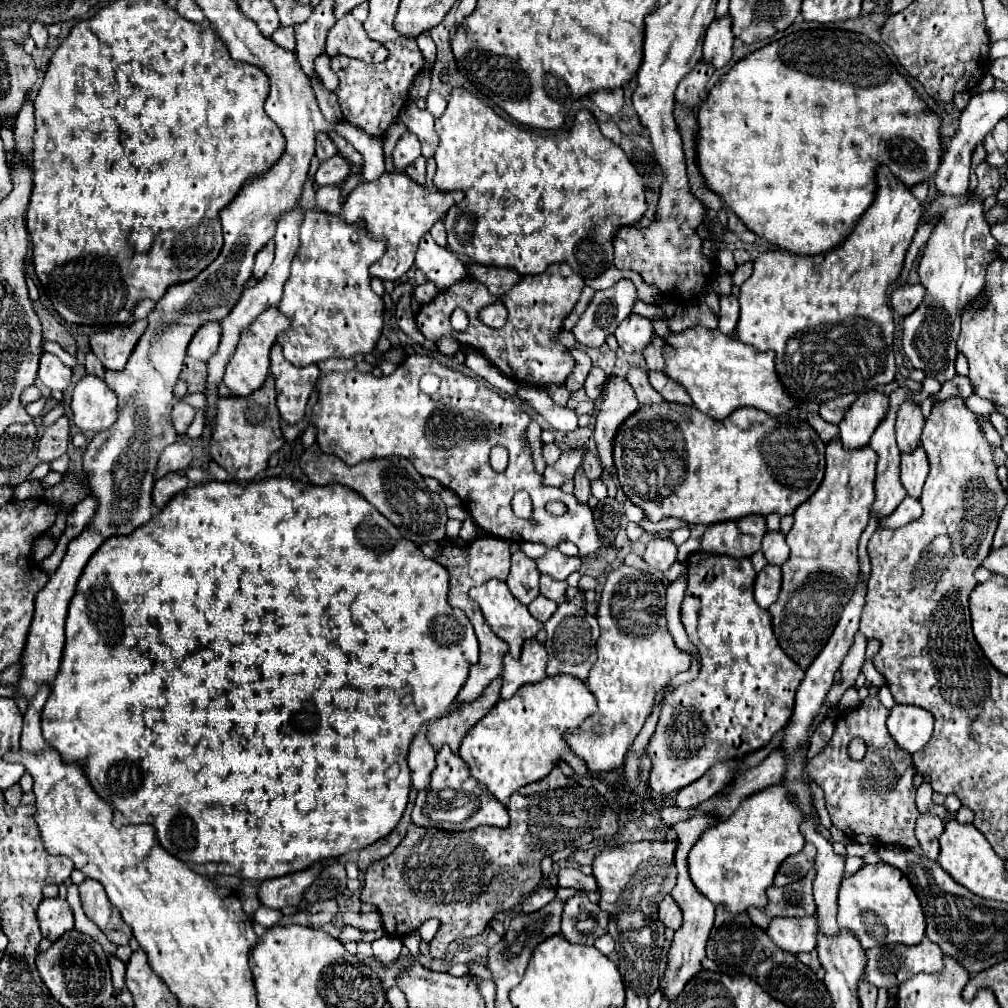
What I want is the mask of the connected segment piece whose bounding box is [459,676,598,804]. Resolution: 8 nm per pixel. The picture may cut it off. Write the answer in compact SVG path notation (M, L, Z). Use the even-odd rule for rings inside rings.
M547 676L537 684L521 686L513 694L513 698L499 700L485 714L485 718L481 718L473 726L473 730L469 730L469 736L465 736L465 740L461 742L459 756L469 764L471 774L477 776L477 780L481 784L485 784L489 788L489 792L501 804L507 804L509 796L515 790L551 774L551 770L563 760L563 754L569 750L567 742L563 742L564 732L580 726L586 718L597 710L597 701L593 692L581 680L577 680L575 676Z

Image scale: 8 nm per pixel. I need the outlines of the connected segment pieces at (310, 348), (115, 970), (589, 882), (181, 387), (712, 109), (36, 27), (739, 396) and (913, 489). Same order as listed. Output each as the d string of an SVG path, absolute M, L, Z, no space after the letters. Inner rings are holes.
M321 210L305 212L301 246L277 306L291 322L283 334L277 334L277 342L291 364L305 366L327 358L351 358L353 354L373 352L383 328L383 300L369 286L369 266L385 254L387 242L375 240L361 230L361 222L349 224L341 216ZM353 232L359 232L357 242L351 240Z
M111 958L109 960L109 966L111 966L111 976L113 976L113 986L115 986L115 992L123 988L123 980L125 980L125 964L119 962L117 958Z
M563 868L559 872L559 886L569 886L583 892L599 892L599 884L595 882L593 876L585 876L583 872L573 868Z
M185 360L179 382L173 390L175 398L183 398L193 392L201 392L205 388L205 362L201 360Z
M817 28L817 30L801 30L787 34L749 56L741 58L725 76L723 82L715 84L707 98L697 108L697 166L699 172L711 192L721 196L723 204L733 210L739 220L757 236L765 238L773 246L779 246L793 254L823 254L829 248L837 246L859 220L863 210L873 202L875 192L875 168L879 164L887 164L891 172L903 180L907 186L913 186L923 180L931 180L941 158L941 142L939 142L939 124L941 118L927 108L927 104L915 94L909 82L897 72L885 50L873 42L871 38L839 28Z
M33 24L33 28L31 28L29 34L31 34L31 38L35 40L35 46L37 46L37 48L45 48L49 34L47 34L47 28L45 28L43 24Z
M703 326L689 328L681 334L673 332L665 340L667 340L669 346L675 348L669 354L669 364L665 366L665 372L673 380L683 384L683 388L693 398L695 408L709 414L711 418L725 418L741 406L753 406L757 410L767 412L769 416L783 416L783 414L789 414L793 408L799 408L799 402L787 392L787 388L781 384L779 376L775 374L775 362L773 362L775 354L773 352L759 352L757 348L753 348L749 344L743 344L735 336L725 336L723 332L719 332L719 328L709 330L709 328L703 328Z
M917 448L917 452L913 454L901 456L901 484L911 498L921 496L921 488L925 484L927 472L929 472L929 464L923 448Z

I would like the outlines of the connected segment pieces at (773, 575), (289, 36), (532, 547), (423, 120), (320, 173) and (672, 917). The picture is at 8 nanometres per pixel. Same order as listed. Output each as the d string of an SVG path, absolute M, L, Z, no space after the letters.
M765 566L757 578L755 578L755 600L759 606L763 608L769 608L769 604L773 604L779 596L779 590L781 590L781 580L783 580L783 574L781 574L781 568L779 566Z
M277 28L277 30L273 32L271 40L273 40L277 46L285 48L285 50L291 50L291 52L295 50L295 34L293 34L293 28Z
M521 542L521 550L529 556L529 558L539 558L545 554L545 544L543 542Z
M409 102L403 112L401 112L401 122L407 126L409 132L413 132L419 142L421 142L421 148L423 148L423 156L425 158L431 158L435 154L435 148L439 144L439 136L433 128L433 122L435 118L431 116L431 112L427 110L419 110L415 106L415 102Z
M343 156L329 158L319 164L317 174L315 174L315 182L317 182L317 186L339 184L349 174L349 168L351 168L351 164Z
M665 896L659 904L659 920L667 926L677 930L681 926L681 908L679 904L673 900L673 896Z

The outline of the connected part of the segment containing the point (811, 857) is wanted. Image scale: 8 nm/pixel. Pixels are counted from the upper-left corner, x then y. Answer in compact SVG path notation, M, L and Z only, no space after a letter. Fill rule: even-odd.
M805 844L801 852L785 858L775 874L775 886L785 886L791 884L795 880L801 880L807 876L807 872L813 868L815 864L815 854L817 848L813 848L813 844Z

